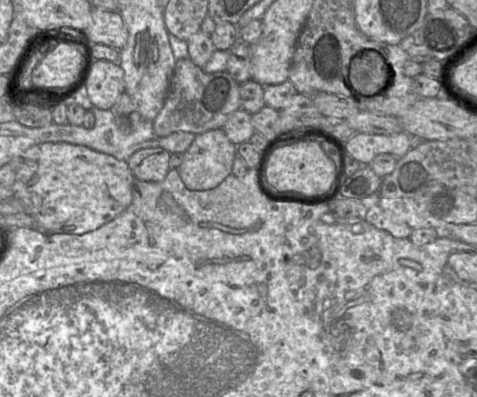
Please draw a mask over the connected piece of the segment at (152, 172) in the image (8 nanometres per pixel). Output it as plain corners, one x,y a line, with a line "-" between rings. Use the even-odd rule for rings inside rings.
160,147
134,152
126,161
135,179
147,182
162,181
170,170
171,153

